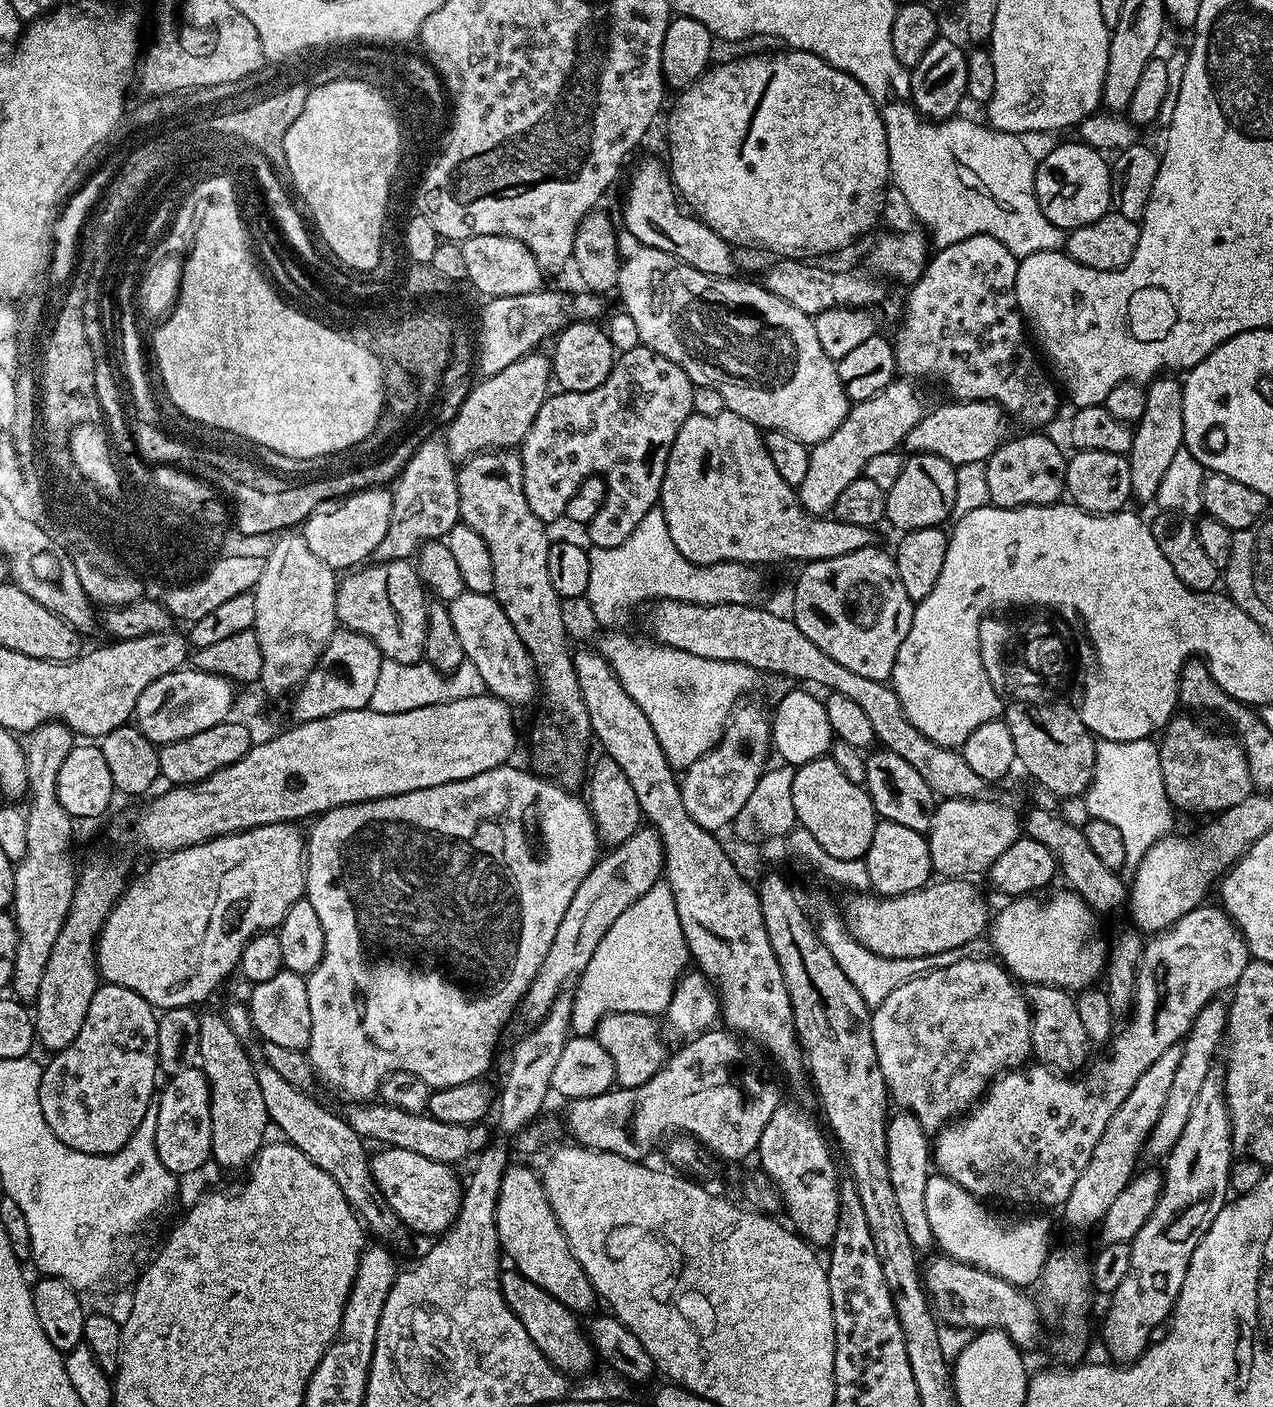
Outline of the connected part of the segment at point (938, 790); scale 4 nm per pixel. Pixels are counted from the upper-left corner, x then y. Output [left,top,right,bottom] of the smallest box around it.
[644,600,986,800]

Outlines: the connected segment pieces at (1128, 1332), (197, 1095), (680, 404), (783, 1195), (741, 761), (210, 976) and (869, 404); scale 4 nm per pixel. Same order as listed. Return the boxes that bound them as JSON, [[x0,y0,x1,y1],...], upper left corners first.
[[1100,1062,1233,1365],[156,1066,212,1178],[518,346,698,547],[758,1102,842,1250],[682,703,773,834],[96,823,306,1010],[798,378,924,517]]

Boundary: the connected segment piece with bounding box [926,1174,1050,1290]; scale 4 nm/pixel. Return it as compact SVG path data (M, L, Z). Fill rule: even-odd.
M929 1175L926 1182L926 1219L930 1221L935 1247L950 1259L1002 1278L1021 1290L1027 1289L1027 1284L1035 1285L1050 1251L1047 1222L1040 1216L1015 1220L1012 1216L999 1216L988 1208L991 1207L985 1201L962 1190L950 1178Z

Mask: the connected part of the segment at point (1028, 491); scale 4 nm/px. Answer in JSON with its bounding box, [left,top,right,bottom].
[986,434,1066,508]

